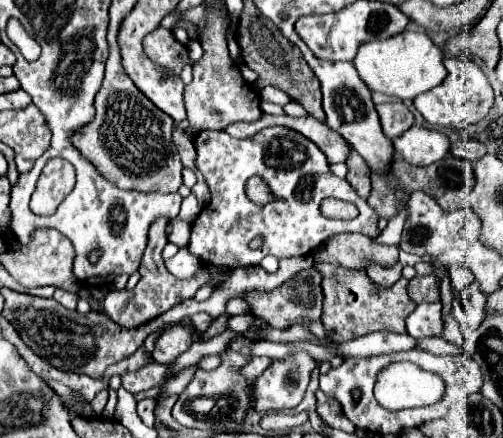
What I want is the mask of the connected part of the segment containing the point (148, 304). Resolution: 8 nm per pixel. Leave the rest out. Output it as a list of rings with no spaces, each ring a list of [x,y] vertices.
[[[160,218],[150,226],[150,238],[148,238],[148,244],[146,244],[146,250],[142,256],[142,264],[140,264],[140,276],[142,278],[136,284],[136,288],[134,290],[110,290],[108,298],[102,302],[104,312],[114,322],[118,322],[122,326],[140,326],[140,324],[148,322],[150,318],[156,318],[158,314],[166,312],[174,304],[182,302],[184,298],[193,298],[200,286],[210,282],[210,273],[205,267],[198,270],[196,273],[198,276],[187,280],[176,280],[176,278],[172,278],[172,274],[168,274],[168,270],[162,262],[162,256],[160,256],[162,248],[168,242],[166,240],[166,224],[168,224],[168,220]]]

